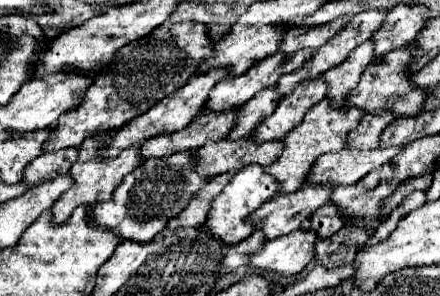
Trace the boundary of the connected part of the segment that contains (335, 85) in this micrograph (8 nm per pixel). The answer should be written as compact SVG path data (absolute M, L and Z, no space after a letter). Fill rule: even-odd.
M367 41L355 47L347 57L347 61L343 61L335 69L329 69L327 73L321 75L323 81L327 83L327 99L333 107L339 105L339 101L343 101L343 97L351 89L355 89L363 69L371 63L371 57L373 57L373 45L371 41Z

